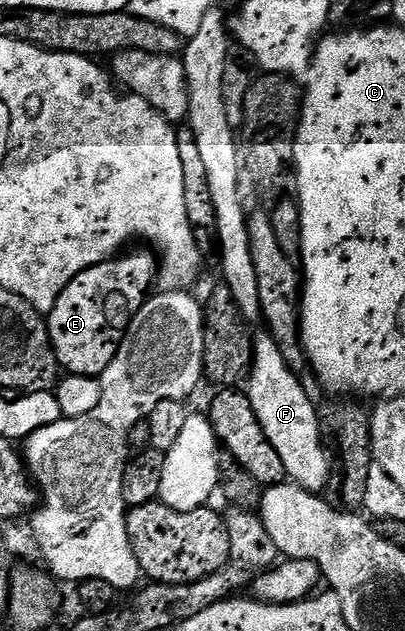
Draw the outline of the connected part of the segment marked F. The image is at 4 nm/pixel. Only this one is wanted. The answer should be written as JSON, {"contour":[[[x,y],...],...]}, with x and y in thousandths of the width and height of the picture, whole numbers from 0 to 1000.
{"contour":[[[664,526],[644,528],[630,528],[622,536],[622,572],[602,612],[622,653],[632,653],[632,666],[642,666],[652,691],[662,691],[662,704],[681,710],[681,723],[691,723],[701,735],[709,759],[743,777],[793,784],[795,775],[820,764],[820,726],[800,705],[785,643],[746,613],[738,594],[709,578],[677,534]]]}

